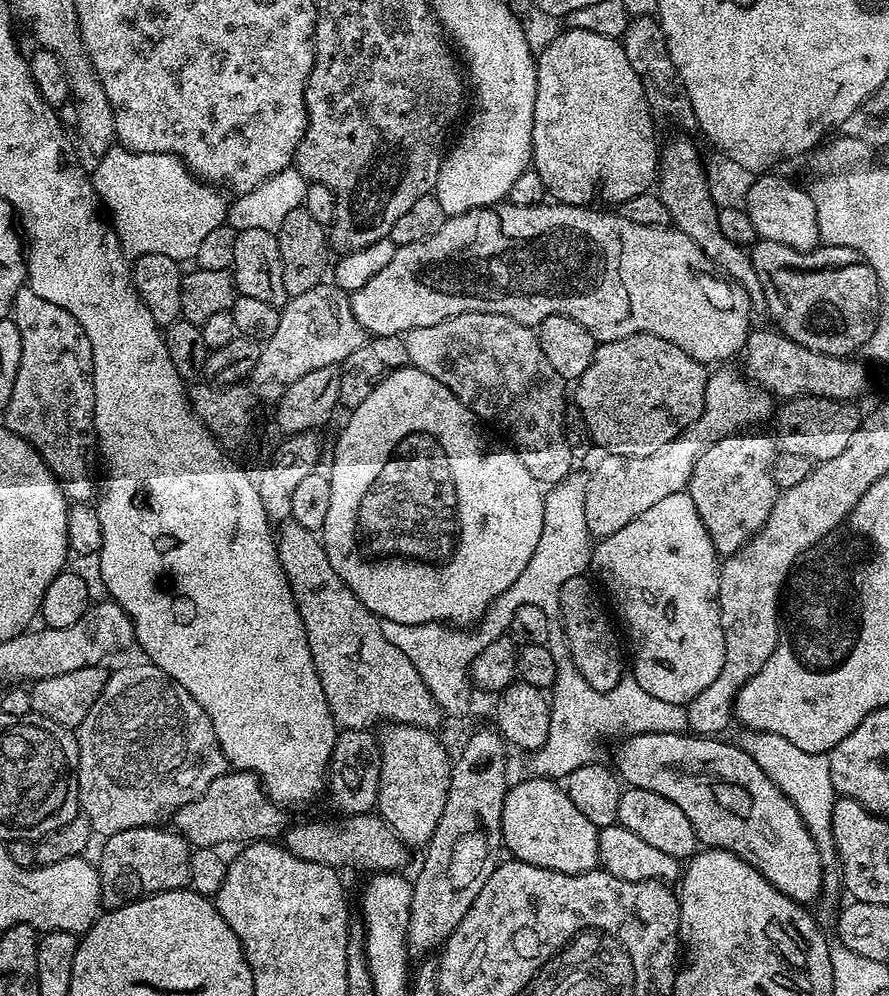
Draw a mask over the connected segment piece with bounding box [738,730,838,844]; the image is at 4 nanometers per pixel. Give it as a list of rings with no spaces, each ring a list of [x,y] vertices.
[[[759,730],[744,732],[740,740],[738,739],[739,747],[750,754],[758,766],[762,767],[763,772],[790,798],[817,844],[820,841],[820,832],[832,832],[833,808],[838,799],[833,778],[830,776],[827,753],[801,750],[788,738],[773,732]]]

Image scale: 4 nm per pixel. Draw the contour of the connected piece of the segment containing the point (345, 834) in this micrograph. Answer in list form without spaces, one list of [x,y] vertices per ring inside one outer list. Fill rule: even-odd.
[[[361,814],[358,816],[348,816],[341,820],[344,821],[341,822],[340,828],[336,824],[296,824],[292,829],[289,827],[283,833],[282,843],[285,848],[291,850],[298,858],[306,858],[308,862],[331,864],[333,866],[345,864],[348,868],[372,868],[368,870],[371,870],[373,873],[399,873],[407,866],[408,851],[410,851],[409,845],[396,835],[396,831],[388,825],[383,816],[379,814]]]

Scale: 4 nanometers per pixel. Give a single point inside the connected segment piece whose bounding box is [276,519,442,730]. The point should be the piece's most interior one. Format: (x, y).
(365, 678)

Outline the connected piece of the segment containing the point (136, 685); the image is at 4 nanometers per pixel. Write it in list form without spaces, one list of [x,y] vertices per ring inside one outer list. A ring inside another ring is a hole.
[[[151,662],[132,664],[129,668],[120,668],[117,672],[113,671],[109,675],[108,685],[102,690],[98,702],[94,702],[90,714],[86,714],[86,718],[80,724],[78,739],[80,741],[80,765],[76,771],[76,777],[80,787],[80,807],[83,815],[87,816],[92,823],[93,833],[100,835],[101,832],[101,837],[104,838],[118,834],[122,830],[159,825],[167,816],[169,819],[178,809],[186,806],[186,802],[194,802],[194,798],[206,794],[206,786],[210,786],[210,782],[214,782],[214,778],[218,778],[230,768],[228,759],[225,758],[222,746],[218,742],[218,734],[214,734],[214,726],[211,718],[206,714],[206,710],[202,710],[202,706],[198,706],[198,702],[194,702],[190,690],[186,690],[186,686],[174,682],[174,678],[170,678],[170,674],[166,674],[158,665]]]

